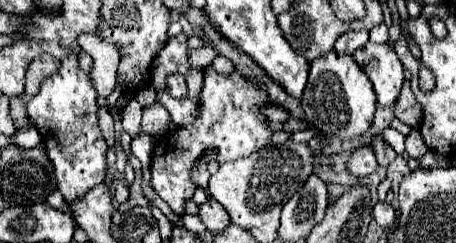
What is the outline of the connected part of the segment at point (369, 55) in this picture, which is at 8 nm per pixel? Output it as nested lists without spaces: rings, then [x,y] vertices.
[[[368,41],[364,47],[354,51],[352,57],[372,81],[378,103],[384,107],[394,105],[404,81],[404,67],[396,51],[388,43],[378,45]]]

